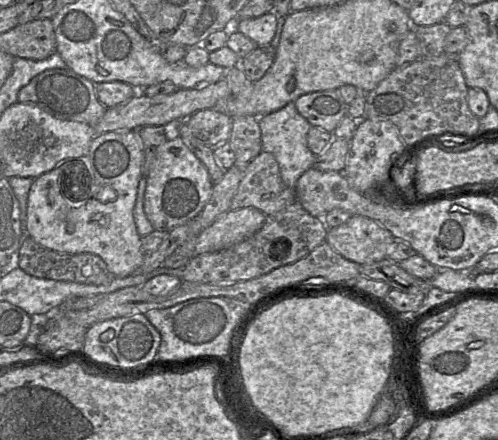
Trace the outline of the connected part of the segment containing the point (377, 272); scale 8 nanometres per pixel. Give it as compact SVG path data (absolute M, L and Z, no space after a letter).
M388 258L360 265L360 275L386 282L392 289L408 294L425 294L426 296L432 288L429 281L408 274L399 267L399 262Z

